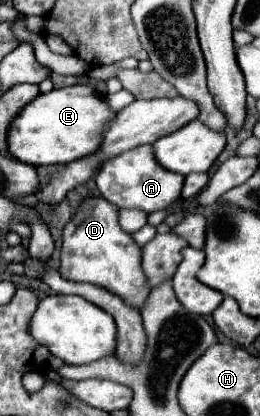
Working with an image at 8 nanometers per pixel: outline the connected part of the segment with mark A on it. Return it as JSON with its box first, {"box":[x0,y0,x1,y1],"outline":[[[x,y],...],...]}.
{"box":[96,144,184,234],"outline":[[[150,144],[138,146],[134,150],[122,152],[116,158],[106,160],[102,164],[102,170],[96,174],[96,186],[108,202],[116,204],[118,208],[138,208],[138,210],[120,210],[120,226],[128,234],[134,234],[136,230],[144,228],[148,214],[156,210],[164,210],[170,204],[174,204],[180,198],[182,184],[184,184],[182,174],[168,172],[156,164]]]}

